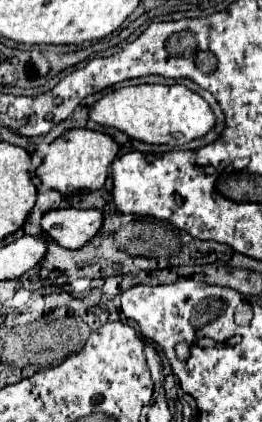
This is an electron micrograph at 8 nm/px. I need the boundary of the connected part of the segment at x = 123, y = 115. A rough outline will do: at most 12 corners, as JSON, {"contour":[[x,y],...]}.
{"contour":[[184,85],[104,95],[90,119],[152,145],[180,147],[216,125]]}

